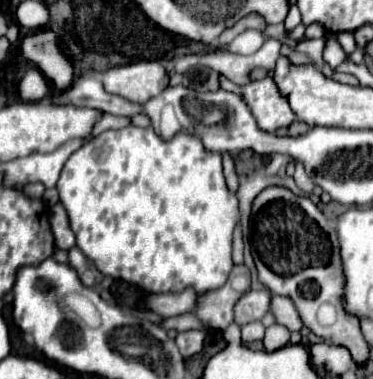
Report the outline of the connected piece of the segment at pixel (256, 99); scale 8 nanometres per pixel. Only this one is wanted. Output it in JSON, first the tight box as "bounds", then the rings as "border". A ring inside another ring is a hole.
{"bounds":[221,78,295,133],"border":[[[223,78],[221,88],[239,94],[245,100],[257,120],[257,126],[263,132],[275,133],[277,128],[289,126],[295,118],[295,114],[291,114],[291,108],[287,106],[287,98],[279,98],[279,90],[275,90],[273,78],[255,80],[243,86]]]}

